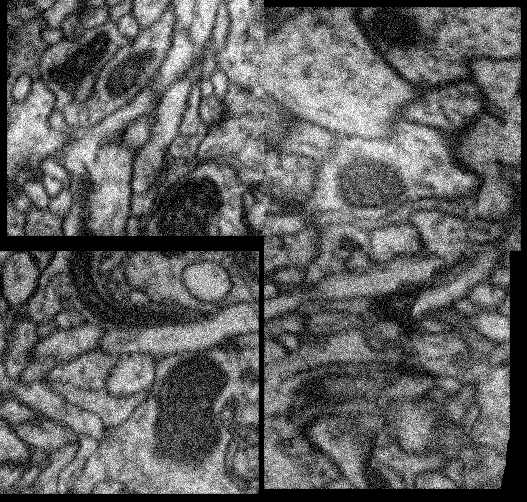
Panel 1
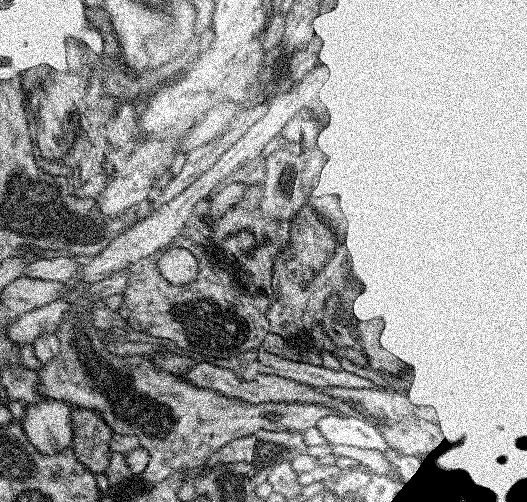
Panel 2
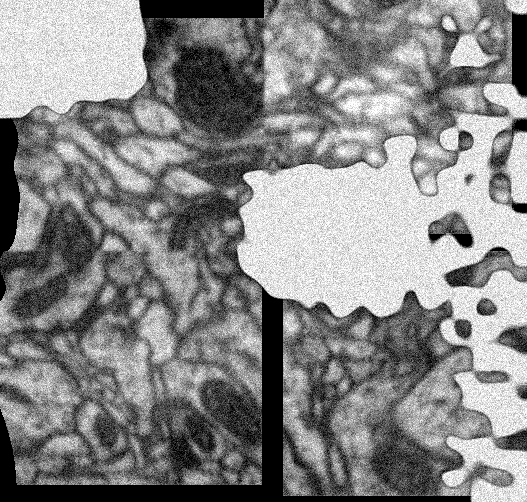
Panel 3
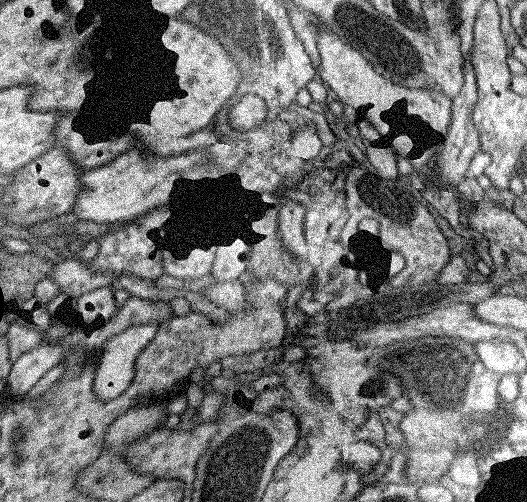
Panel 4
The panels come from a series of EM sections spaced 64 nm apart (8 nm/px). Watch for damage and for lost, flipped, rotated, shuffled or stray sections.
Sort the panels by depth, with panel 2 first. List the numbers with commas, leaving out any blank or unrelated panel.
2, 1, 3, 4

